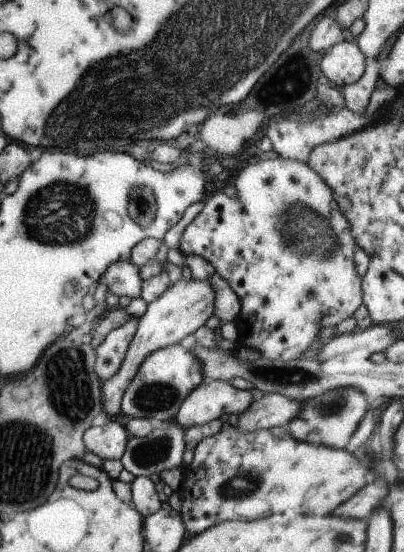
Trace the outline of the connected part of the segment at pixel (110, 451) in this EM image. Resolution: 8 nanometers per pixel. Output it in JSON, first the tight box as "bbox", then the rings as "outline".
{"bbox":[83,422,129,460],"outline":[[[107,422],[103,426],[90,427],[83,438],[86,450],[107,460],[120,460],[127,449],[129,434],[117,422]]]}

